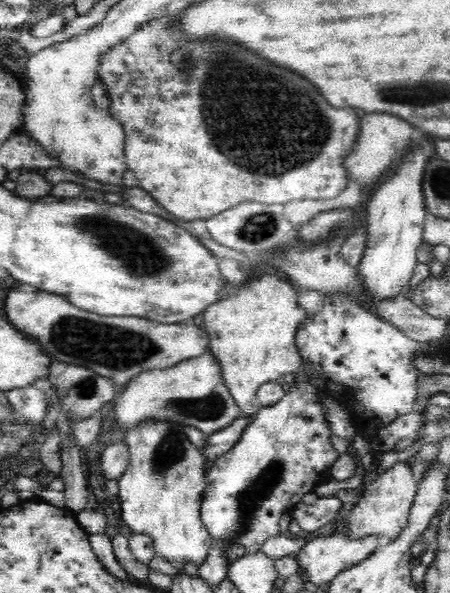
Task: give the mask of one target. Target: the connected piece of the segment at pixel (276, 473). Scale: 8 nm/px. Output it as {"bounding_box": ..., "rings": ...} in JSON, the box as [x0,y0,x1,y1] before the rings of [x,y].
{"bounding_box":[200,376,338,553],"rings":[[[298,376],[298,384],[276,404],[262,407],[245,426],[238,442],[227,453],[221,454],[207,470],[208,488],[200,508],[200,517],[215,545],[226,548],[231,545],[242,546],[247,553],[261,551],[268,538],[279,534],[280,519],[288,512],[288,508],[292,504],[300,504],[312,486],[326,482],[326,478],[322,476],[330,474],[330,467],[338,458],[338,452],[328,440],[333,432],[324,418],[322,406],[318,404],[322,396],[318,387],[320,386],[312,386],[311,380],[308,384],[306,378]]]}

